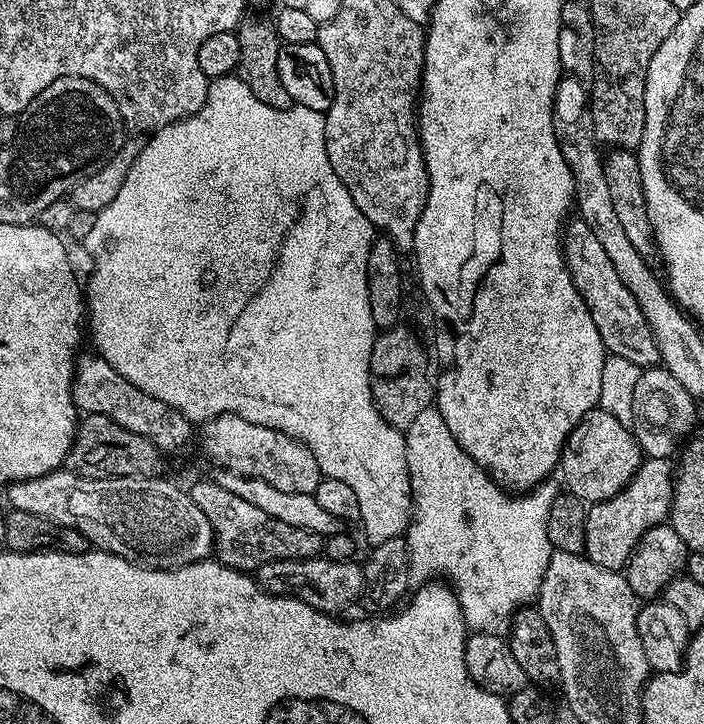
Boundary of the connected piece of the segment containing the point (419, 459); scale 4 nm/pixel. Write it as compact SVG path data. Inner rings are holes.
M229 74L217 76L209 83L206 102L196 113L165 128L157 128L147 137L148 144L146 140L136 155L136 161L126 174L126 182L122 182L122 190L118 190L110 206L96 213L94 227L82 242L82 248L92 259L92 277L88 284L86 280L86 324L92 327L95 351L106 358L106 362L110 362L110 366L126 378L126 382L134 382L138 390L146 390L146 394L158 398L158 402L174 406L174 410L183 413L187 420L203 422L222 414L238 414L238 418L246 418L246 422L294 434L298 443L305 444L310 454L314 454L321 477L338 478L338 482L346 482L346 486L358 494L359 521L364 524L364 536L369 545L390 542L390 538L406 533L412 584L419 586L433 578L447 578L464 611L465 625L472 632L503 633L511 625L513 616L521 608L531 605L540 591L540 583L554 551L546 522L550 506L558 494L558 484L556 488L555 479L549 478L531 489L530 495L509 494L485 468L474 462L470 454L466 454L466 450L462 450L462 446L458 446L454 434L450 434L450 426L446 426L442 414L434 406L422 410L422 414L418 414L407 428L408 448L404 445L405 433L382 418L372 398L370 354L378 329L370 314L370 290L366 278L374 229L366 214L358 210L354 198L350 198L350 190L342 186L338 174L334 174L330 166L324 118L325 113L309 108L266 106L266 102L258 102L258 98L250 94L250 86L246 86L239 75Z

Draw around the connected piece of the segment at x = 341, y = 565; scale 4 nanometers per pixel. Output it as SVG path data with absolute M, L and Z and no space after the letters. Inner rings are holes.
M327 558L314 560L279 560L256 569L254 579L266 592L278 596L293 596L314 610L329 614L344 614L366 589L364 569L355 559L334 562Z

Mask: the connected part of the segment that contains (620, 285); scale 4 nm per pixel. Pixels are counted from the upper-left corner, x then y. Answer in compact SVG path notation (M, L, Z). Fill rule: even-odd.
M569 219L562 236L562 247L570 278L578 294L582 294L582 302L586 302L586 310L590 310L590 318L594 318L598 334L602 334L605 353L626 358L626 362L642 370L657 367L660 355L654 334L638 302L634 300L634 294L630 294L622 278L618 278L618 270L614 270L614 262L610 262L610 257L602 247L602 242L598 242L594 230L590 230L590 226L586 226L582 219Z

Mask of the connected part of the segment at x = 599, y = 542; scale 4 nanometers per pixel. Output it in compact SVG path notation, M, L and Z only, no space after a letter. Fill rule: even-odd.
M666 457L641 459L640 468L614 498L591 505L584 514L584 551L594 566L620 572L648 530L665 523L672 510L674 464Z

